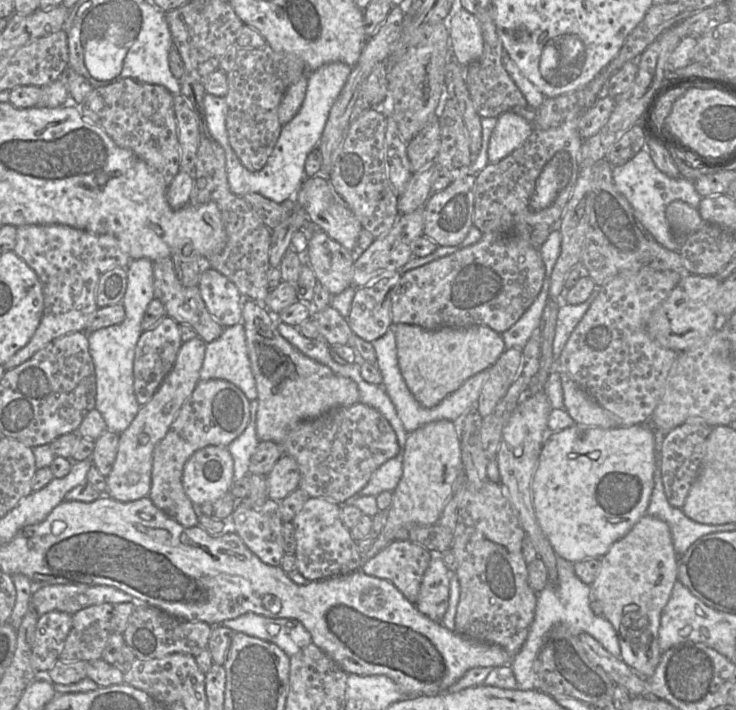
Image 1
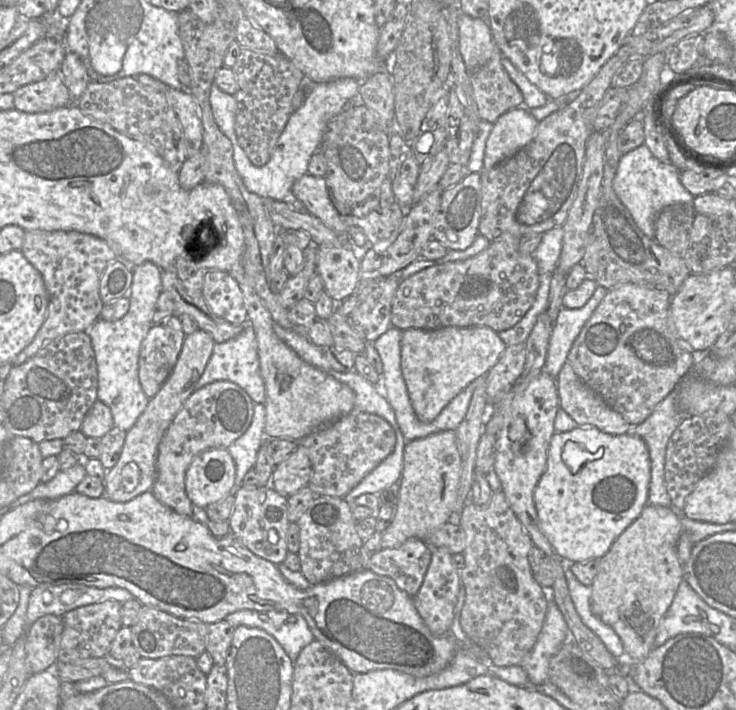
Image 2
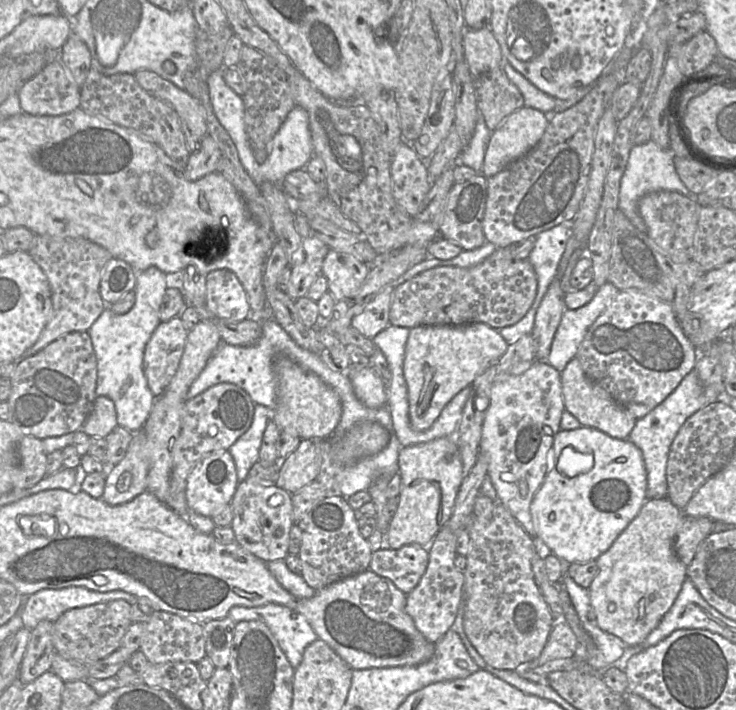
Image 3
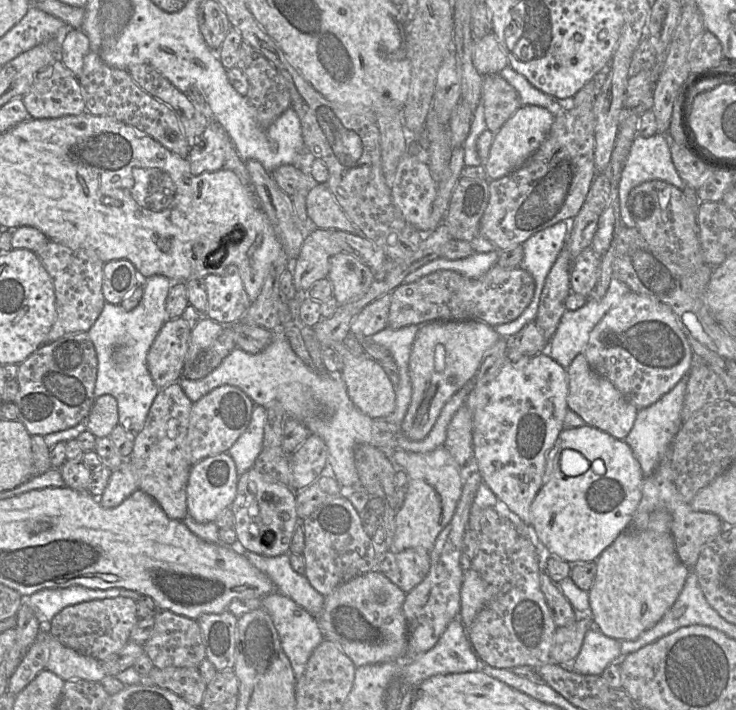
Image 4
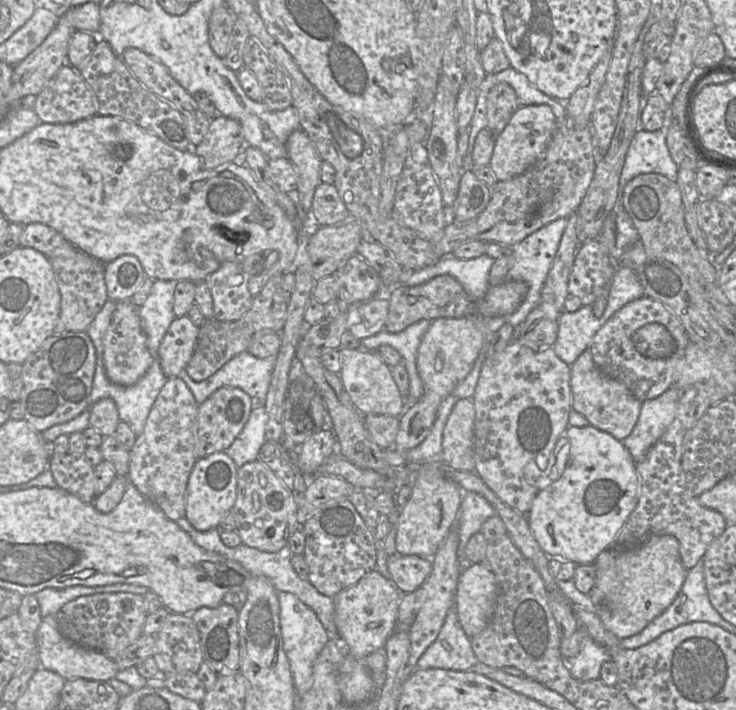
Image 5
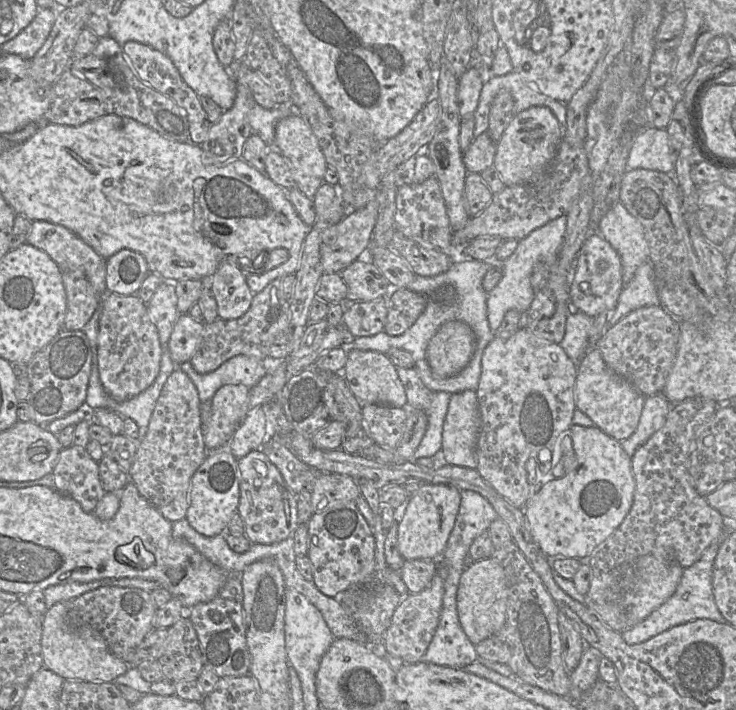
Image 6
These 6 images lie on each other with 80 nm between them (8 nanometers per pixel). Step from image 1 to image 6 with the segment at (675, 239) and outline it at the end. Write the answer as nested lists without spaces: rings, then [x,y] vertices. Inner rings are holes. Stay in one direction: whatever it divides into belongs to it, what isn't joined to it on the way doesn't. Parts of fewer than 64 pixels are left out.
[[[648,126],[638,132],[627,159],[626,171],[642,168],[674,175],[675,166],[676,152],[670,145],[666,129]]]

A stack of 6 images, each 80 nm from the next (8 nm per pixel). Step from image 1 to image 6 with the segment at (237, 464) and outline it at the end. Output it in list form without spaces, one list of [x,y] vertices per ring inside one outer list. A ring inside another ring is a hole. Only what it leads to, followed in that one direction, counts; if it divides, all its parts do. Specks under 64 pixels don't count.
[[[261,407],[251,409],[236,429],[229,451],[240,459],[253,450],[261,449],[267,439],[267,421]]]

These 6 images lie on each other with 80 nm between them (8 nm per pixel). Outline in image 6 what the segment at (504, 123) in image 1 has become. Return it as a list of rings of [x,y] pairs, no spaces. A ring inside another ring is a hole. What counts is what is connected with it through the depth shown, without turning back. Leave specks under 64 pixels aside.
[[[528,108],[514,116],[497,142],[493,167],[498,171],[505,186],[530,182],[553,160],[562,138],[563,128],[550,108]]]

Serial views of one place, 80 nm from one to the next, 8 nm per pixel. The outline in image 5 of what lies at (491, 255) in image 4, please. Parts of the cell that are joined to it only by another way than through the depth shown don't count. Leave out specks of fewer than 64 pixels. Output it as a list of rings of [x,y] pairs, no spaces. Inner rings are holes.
[[[486,254],[472,259],[458,259],[452,255],[439,257],[435,264],[413,271],[403,285],[416,286],[436,276],[449,275],[461,284],[471,299],[480,300],[490,286],[488,277],[494,261]]]

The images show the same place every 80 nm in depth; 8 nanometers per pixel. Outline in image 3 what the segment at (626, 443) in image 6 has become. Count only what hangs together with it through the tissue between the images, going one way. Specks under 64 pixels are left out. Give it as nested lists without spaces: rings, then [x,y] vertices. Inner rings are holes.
[[[693,369],[659,405],[644,417],[637,419],[627,439],[642,453],[647,473],[647,499],[667,497],[666,465],[672,441],[685,420],[705,405],[707,396]]]

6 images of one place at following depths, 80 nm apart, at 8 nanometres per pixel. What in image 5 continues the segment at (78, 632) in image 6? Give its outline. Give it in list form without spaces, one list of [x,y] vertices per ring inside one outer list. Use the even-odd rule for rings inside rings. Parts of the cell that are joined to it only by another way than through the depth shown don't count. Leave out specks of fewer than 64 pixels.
[[[56,615],[43,617],[36,632],[36,641],[40,667],[58,673],[65,680],[83,678],[94,681],[108,681],[119,672],[115,661],[101,652],[78,646],[64,638],[59,631]]]

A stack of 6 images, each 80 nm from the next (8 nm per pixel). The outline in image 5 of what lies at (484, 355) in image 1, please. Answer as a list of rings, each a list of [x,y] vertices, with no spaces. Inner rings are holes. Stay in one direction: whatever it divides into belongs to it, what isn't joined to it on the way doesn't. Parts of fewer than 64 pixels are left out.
[[[481,317],[437,318],[431,321],[417,351],[416,366],[422,381],[422,396],[406,408],[399,418],[399,430],[394,449],[401,453],[418,446],[430,432],[440,402],[461,383],[471,371],[484,344],[485,321]],[[438,352],[443,353],[440,371],[434,367]]]

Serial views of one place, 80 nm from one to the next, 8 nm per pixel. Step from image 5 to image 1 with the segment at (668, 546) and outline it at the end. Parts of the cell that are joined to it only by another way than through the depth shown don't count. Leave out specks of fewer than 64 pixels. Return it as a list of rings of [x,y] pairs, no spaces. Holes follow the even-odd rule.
[[[648,514],[643,515],[629,532],[614,542],[600,558],[600,566],[590,585],[592,598],[599,601],[602,616],[613,626],[620,645],[620,658],[642,677],[648,679],[659,664],[662,651],[658,642],[658,631],[663,608],[667,604],[672,588],[678,580],[678,558],[673,548],[672,536],[667,523]]]

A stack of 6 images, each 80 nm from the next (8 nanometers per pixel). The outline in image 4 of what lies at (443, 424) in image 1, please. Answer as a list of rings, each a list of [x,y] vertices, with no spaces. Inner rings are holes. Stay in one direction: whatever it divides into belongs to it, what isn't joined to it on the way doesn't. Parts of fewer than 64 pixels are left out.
[[[444,446],[426,453],[395,448],[390,454],[390,459],[407,475],[404,502],[396,513],[391,551],[422,548],[429,552],[438,534],[452,519],[467,469],[461,468]]]

